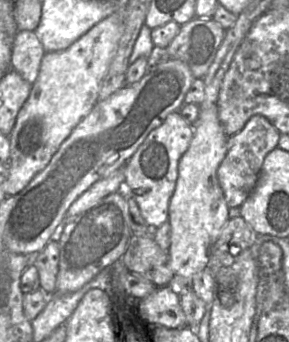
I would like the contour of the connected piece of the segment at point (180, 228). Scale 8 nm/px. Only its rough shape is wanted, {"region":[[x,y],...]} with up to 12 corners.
{"region":[[199,109],[168,207],[167,252],[190,287],[230,219],[217,178],[228,140]]}

